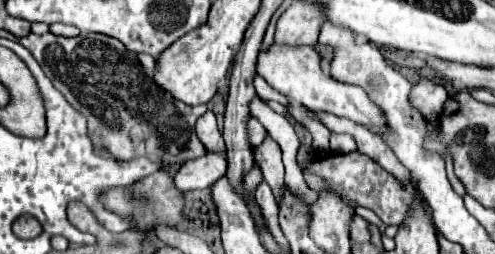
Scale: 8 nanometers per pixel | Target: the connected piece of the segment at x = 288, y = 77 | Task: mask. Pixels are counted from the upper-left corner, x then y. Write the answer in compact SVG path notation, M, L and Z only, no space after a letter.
M274 43L268 51L260 51L258 75L264 77L270 87L286 95L290 101L296 101L312 111L326 111L338 117L346 117L380 137L386 137L390 133L384 111L368 97L368 93L360 89L360 85L348 85L348 83L336 81L330 73L326 73L320 65L318 51L314 51L312 47L304 45L304 47L292 49L292 47Z

